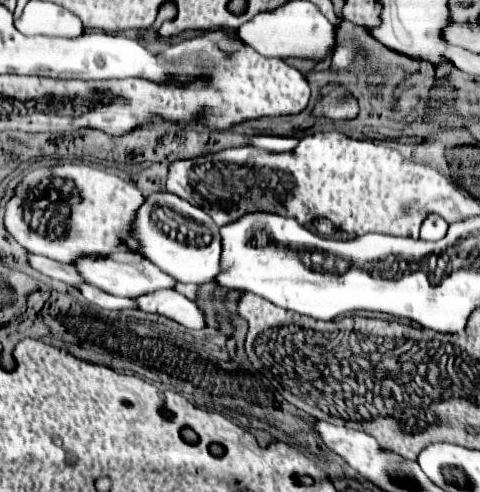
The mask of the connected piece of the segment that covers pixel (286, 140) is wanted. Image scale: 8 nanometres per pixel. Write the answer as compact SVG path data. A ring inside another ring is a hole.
M259 135L255 139L251 139L253 147L261 147L261 149L269 149L269 151L293 151L295 143L299 143L299 139L295 137L275 137L275 135Z

